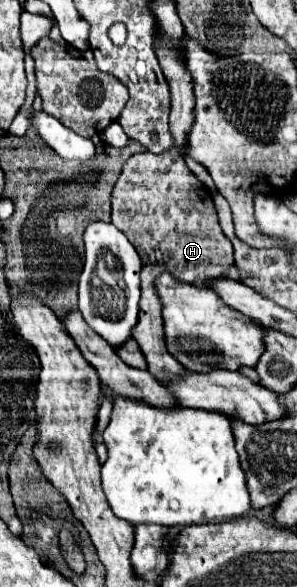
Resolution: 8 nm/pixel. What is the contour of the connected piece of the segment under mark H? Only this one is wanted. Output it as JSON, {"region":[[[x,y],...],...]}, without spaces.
{"region":[[[180,148],[162,154],[134,154],[126,160],[122,174],[112,190],[112,224],[120,228],[142,258],[142,298],[138,324],[132,338],[142,348],[148,372],[166,384],[166,372],[180,374],[184,366],[176,362],[164,344],[160,300],[154,290],[154,278],[168,270],[184,282],[202,282],[210,276],[222,276],[234,264],[232,244],[222,234],[212,196],[206,186],[186,168]]]}

